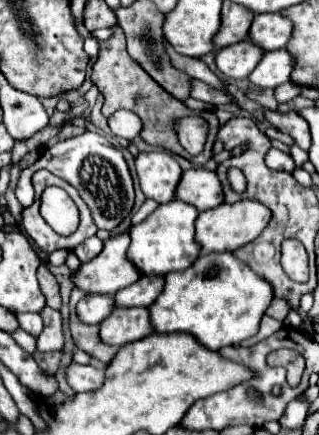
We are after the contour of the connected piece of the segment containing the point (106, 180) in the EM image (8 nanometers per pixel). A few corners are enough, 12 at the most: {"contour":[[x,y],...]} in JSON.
{"contour":[[84,131],[48,147],[22,171],[16,197],[34,203],[32,175],[74,185],[98,229],[134,207],[120,149]]}

